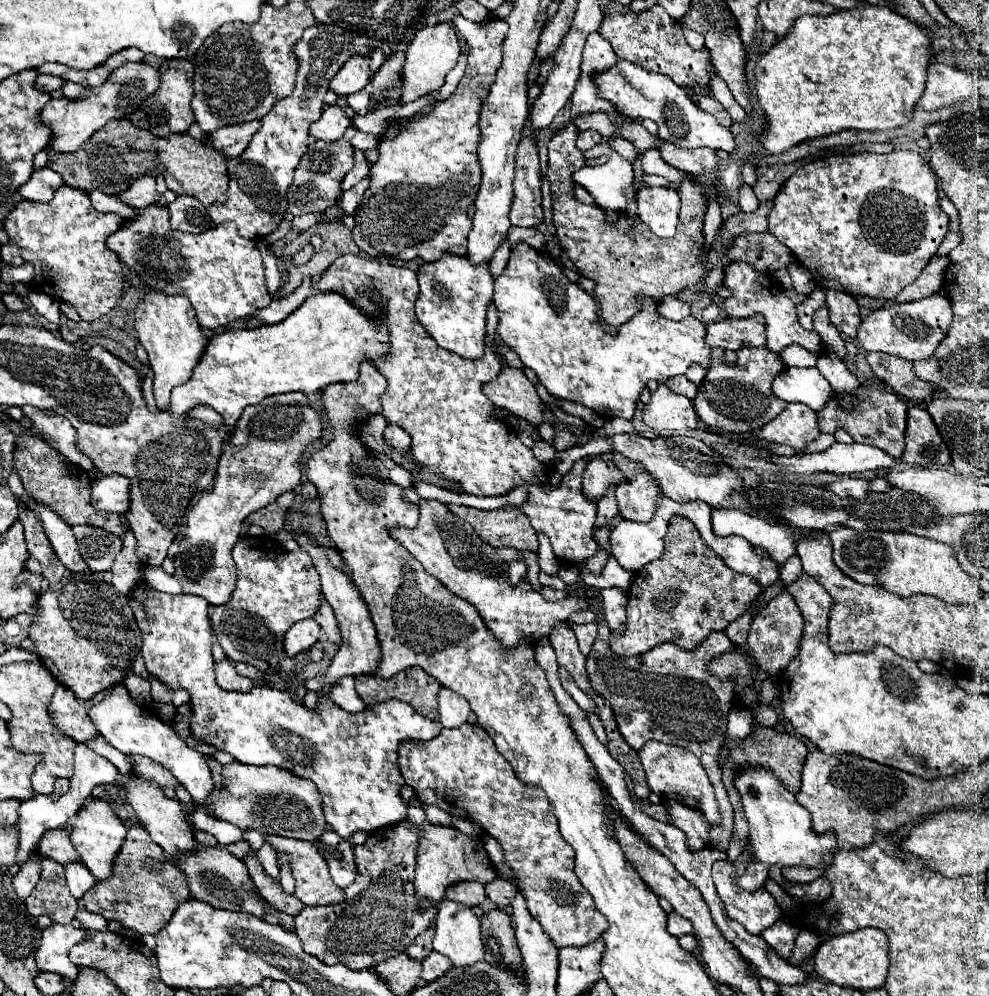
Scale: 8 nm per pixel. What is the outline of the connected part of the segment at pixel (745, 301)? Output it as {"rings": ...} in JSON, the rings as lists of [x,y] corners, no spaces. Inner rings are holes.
{"rings":[[[732,262],[724,268],[724,286],[732,292],[732,296],[724,300],[726,318],[738,320],[738,318],[762,314],[766,320],[766,328],[768,328],[768,342],[766,342],[768,350],[778,354],[788,344],[800,344],[816,356],[822,354],[824,342],[822,342],[820,334],[816,330],[804,330],[798,324],[794,302],[784,294],[784,290],[780,288],[780,284],[774,278],[770,278],[768,274],[760,274],[758,270],[752,270],[752,266],[748,266],[748,262]]]}

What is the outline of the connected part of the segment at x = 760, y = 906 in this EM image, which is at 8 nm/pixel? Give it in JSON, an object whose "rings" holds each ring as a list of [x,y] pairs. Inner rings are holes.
{"rings":[[[716,862],[712,868],[712,878],[728,918],[740,922],[748,932],[760,935],[780,918],[780,908],[766,890],[748,894],[734,886],[734,876],[736,872],[730,862]]]}

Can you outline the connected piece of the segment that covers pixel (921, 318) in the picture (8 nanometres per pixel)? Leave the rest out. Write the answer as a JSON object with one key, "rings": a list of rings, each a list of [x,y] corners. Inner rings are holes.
{"rings":[[[936,292],[928,298],[914,300],[914,302],[894,302],[886,308],[874,310],[866,316],[858,328],[858,342],[868,352],[886,352],[910,362],[928,360],[938,344],[946,338],[946,332],[952,322],[952,308],[950,300],[944,292]]]}

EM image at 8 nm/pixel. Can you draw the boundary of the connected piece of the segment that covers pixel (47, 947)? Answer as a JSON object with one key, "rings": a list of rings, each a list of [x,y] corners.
{"rings":[[[76,920],[76,934],[72,934],[70,924],[52,924],[42,932],[40,948],[36,950],[36,964],[42,972],[56,972],[62,978],[74,980],[78,974],[78,966],[70,962],[68,952],[74,944],[84,942],[86,928],[80,920]]]}

